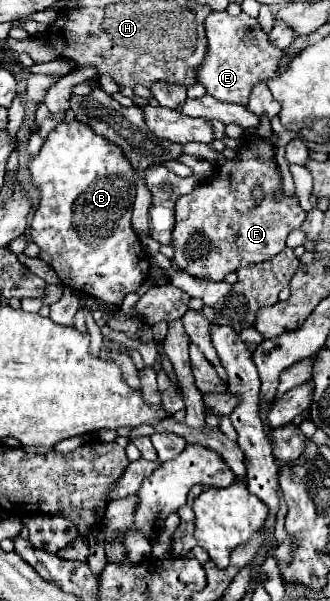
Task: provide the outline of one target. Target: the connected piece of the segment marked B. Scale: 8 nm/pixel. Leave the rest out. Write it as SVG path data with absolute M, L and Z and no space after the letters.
M77 119L71 123L63 121L49 133L41 151L31 159L29 173L31 185L41 193L41 201L29 229L31 239L39 245L39 259L55 269L63 285L119 307L123 297L131 291L137 291L149 275L149 259L131 227L135 183L131 163L123 155L121 147L95 135L85 123Z

